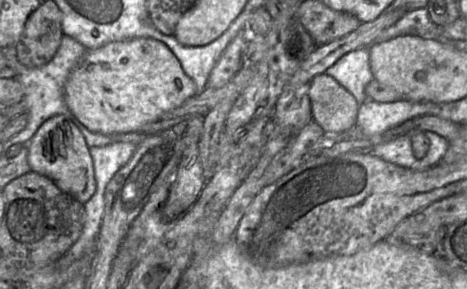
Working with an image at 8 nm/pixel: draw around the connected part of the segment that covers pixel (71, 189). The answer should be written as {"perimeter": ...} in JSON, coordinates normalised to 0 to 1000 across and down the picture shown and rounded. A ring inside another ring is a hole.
{"perimeter":[[[118,398],[101,412],[60,491],[60,519],[66,592],[107,616],[135,664],[180,709],[199,678],[206,626],[193,509],[148,408]]]}

